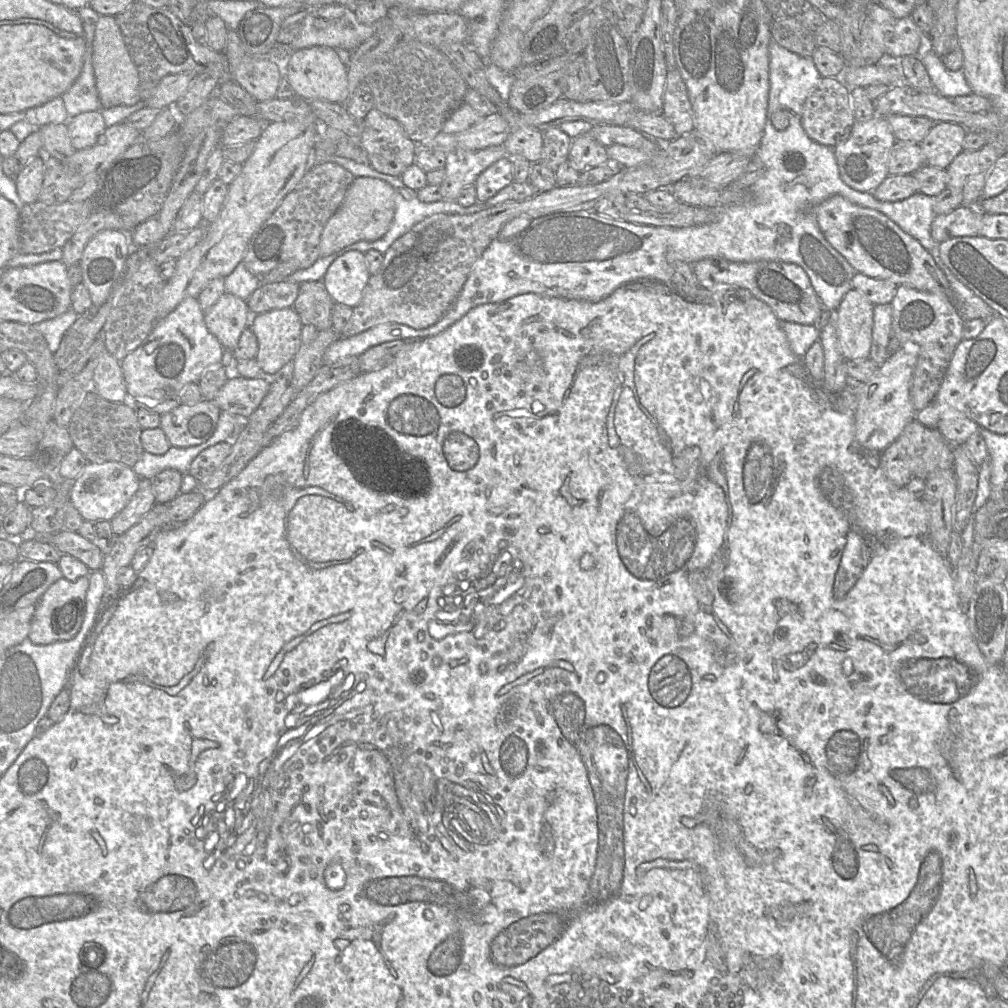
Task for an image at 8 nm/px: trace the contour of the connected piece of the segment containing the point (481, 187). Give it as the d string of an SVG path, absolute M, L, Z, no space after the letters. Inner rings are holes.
M506 156L499 159L478 176L475 182L477 201L485 203L513 181L512 158Z

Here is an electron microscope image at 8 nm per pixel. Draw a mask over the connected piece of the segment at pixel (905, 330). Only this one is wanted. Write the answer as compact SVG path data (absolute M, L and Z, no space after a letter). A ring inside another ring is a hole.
M898 286L891 306L892 337L898 339L902 345L911 342L919 347L910 386L911 402L918 413L935 399L954 351L962 341L965 320L947 295L919 291L908 286Z

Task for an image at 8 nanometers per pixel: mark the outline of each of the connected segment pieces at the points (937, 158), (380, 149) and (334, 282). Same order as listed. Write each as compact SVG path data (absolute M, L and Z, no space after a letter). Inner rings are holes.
M958 123L934 124L919 143L926 165L946 169L963 151L963 140L968 129Z
M375 107L363 119L364 130L359 138L359 143L366 151L369 164L377 171L401 177L404 171L415 163L419 145L406 133L402 125Z
M352 250L337 257L329 266L323 282L336 303L353 309L361 301L369 279L365 254Z

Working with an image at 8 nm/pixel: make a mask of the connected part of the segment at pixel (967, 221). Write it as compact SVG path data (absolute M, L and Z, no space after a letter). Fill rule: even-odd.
M960 206L938 215L931 224L931 236L938 243L954 237L980 236L982 213L975 207Z

